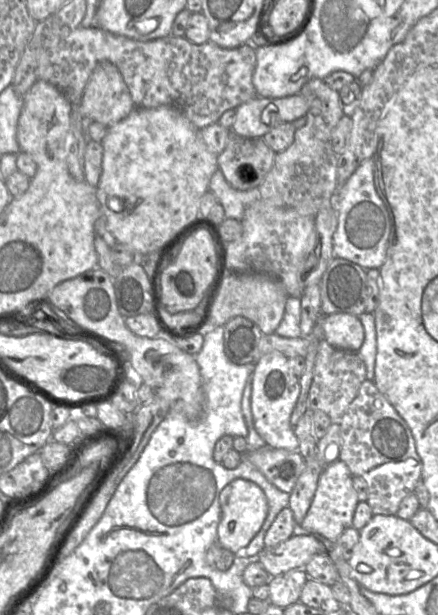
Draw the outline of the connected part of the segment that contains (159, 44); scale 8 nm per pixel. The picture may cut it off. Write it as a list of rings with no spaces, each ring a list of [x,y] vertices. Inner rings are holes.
[[[79,26],[56,46],[43,51],[36,75],[38,80],[57,87],[73,107],[78,107],[97,64],[109,61],[119,69],[135,108],[174,106],[197,129],[202,129],[217,123],[225,111],[236,109],[258,96],[252,82],[256,66],[255,48],[258,47],[244,44],[227,49],[210,41],[194,44],[184,36],[175,37],[172,34],[155,40],[138,41],[98,26]]]

